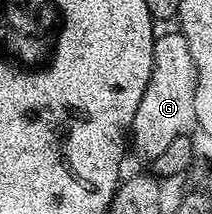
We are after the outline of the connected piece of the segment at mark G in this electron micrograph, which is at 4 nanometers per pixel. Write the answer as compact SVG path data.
M160 33L155 39L151 75L145 92L141 96L141 104L137 104L137 112L133 116L133 124L129 131L130 141L135 142L135 150L144 154L147 160L153 160L173 144L173 140L184 137L195 120L195 64L189 50L189 44L182 33Z

